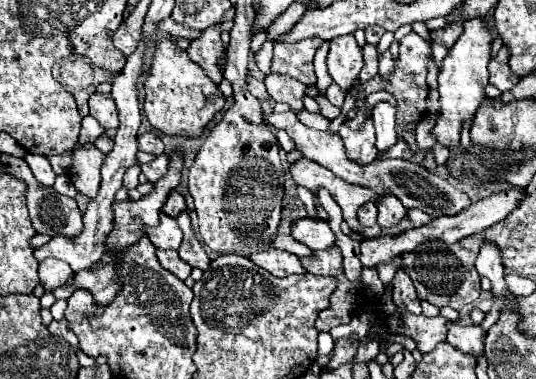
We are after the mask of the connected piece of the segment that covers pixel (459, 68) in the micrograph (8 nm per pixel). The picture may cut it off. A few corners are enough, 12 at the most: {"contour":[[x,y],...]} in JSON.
{"contour":[[467,19],[439,71],[437,141],[459,143],[489,83],[493,35]]}

